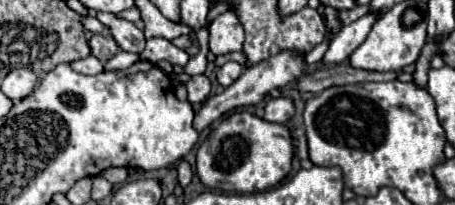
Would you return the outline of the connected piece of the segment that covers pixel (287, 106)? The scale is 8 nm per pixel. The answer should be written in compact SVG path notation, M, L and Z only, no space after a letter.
M289 97L271 99L265 105L265 119L273 121L273 123L287 123L293 115L295 115L295 105Z

